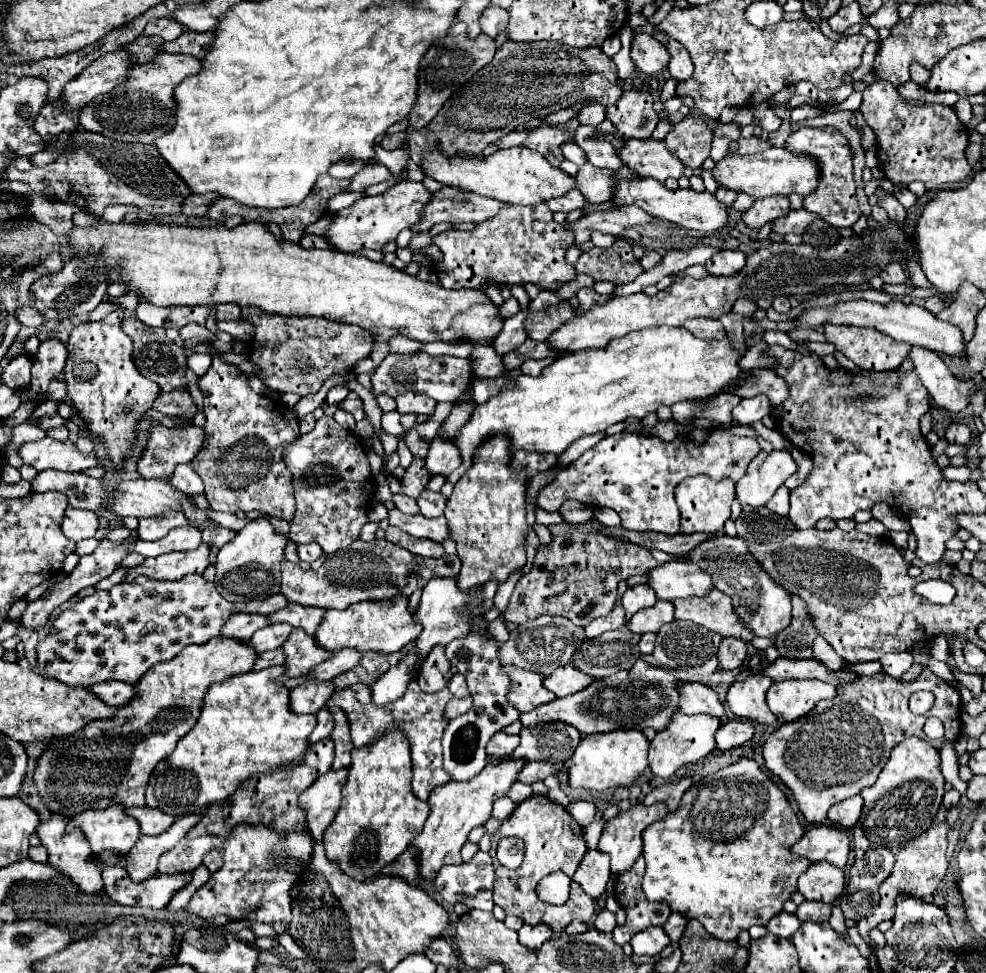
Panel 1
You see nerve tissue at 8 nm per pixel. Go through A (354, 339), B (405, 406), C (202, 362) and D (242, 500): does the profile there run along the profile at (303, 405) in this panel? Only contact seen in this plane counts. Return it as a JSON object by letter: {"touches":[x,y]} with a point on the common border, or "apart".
{"A":{"touches":[325,381]},"B":"apart","C":"apart","D":{"touches":[294,413]}}

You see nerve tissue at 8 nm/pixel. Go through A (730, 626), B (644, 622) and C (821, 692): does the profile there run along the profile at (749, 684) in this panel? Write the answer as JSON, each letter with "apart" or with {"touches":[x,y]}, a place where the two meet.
{"A":"apart","B":"apart","C":{"touches":[767,702]}}

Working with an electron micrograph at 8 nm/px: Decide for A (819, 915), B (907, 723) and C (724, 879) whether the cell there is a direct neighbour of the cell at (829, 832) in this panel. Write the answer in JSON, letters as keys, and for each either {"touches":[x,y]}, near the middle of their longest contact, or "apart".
{"A":"apart","B":{"touches":[819,823]},"C":{"touches":[798,855]}}

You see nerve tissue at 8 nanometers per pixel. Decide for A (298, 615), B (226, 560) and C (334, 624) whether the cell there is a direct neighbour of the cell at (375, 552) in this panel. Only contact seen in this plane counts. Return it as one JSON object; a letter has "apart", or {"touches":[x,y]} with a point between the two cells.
{"A":{"touches":[306,605]},"B":{"touches":[280,575]},"C":{"touches":[367,599]}}

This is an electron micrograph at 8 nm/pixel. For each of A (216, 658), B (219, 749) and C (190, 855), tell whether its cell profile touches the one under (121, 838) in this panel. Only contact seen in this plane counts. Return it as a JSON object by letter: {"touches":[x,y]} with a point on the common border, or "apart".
{"A":{"touches":[99,808]},"B":"apart","C":"apart"}

